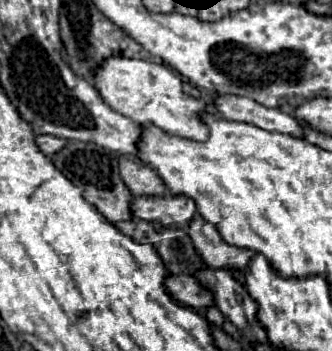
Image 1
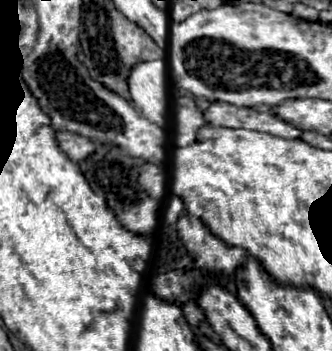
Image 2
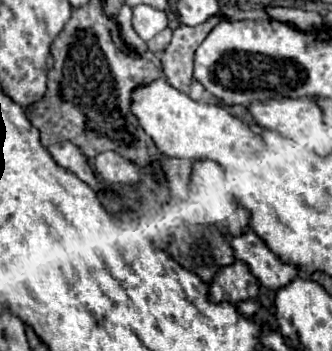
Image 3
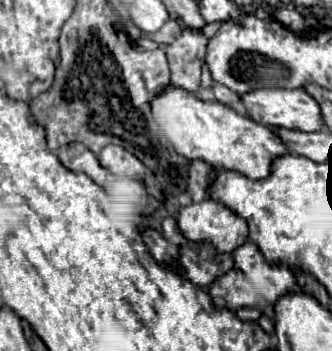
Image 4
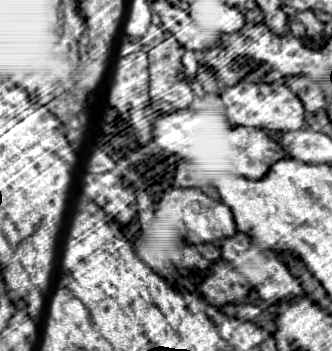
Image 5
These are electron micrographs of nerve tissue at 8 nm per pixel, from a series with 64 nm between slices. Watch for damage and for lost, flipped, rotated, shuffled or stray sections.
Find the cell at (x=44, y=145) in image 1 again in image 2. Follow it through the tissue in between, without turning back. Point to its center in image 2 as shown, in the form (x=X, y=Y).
(x=77, y=148)

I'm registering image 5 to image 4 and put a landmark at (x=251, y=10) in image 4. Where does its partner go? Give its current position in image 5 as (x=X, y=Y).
(x=244, y=9)

